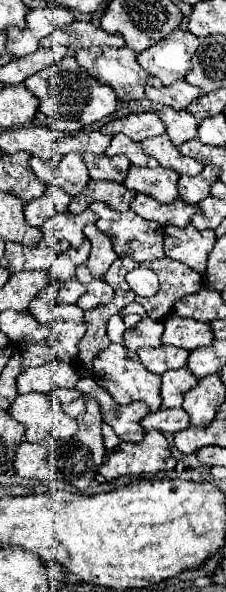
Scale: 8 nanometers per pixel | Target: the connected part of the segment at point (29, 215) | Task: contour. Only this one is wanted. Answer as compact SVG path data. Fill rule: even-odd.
M48 185L44 197L24 205L24 219L32 227L42 227L42 223L52 215L66 211L68 203L70 203L68 193L64 193L62 189L52 189L52 185Z

